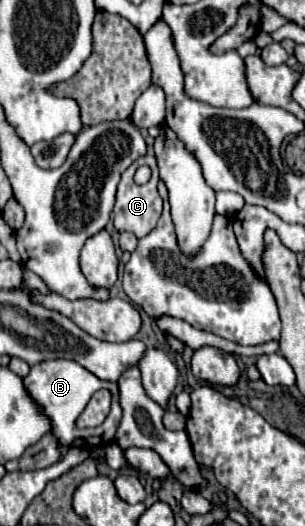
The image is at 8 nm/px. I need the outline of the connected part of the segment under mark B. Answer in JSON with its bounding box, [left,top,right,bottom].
[24,358,122,448]

